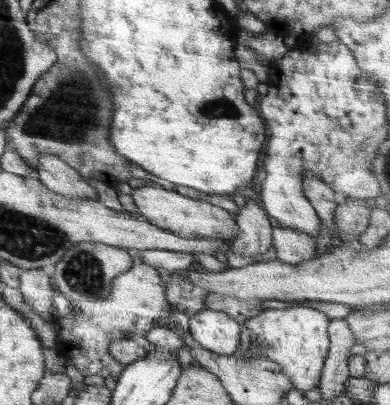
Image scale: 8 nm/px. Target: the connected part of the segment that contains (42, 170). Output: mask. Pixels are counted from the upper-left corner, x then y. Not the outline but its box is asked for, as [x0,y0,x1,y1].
[31,153,99,200]

